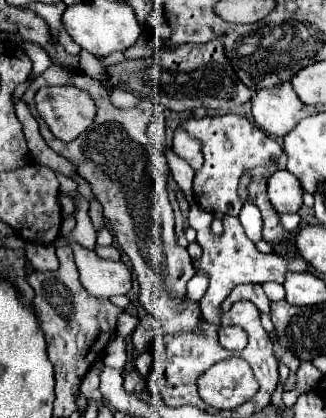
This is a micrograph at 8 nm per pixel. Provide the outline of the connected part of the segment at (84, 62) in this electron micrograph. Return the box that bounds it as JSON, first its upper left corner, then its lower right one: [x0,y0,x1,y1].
[79,50,107,82]

